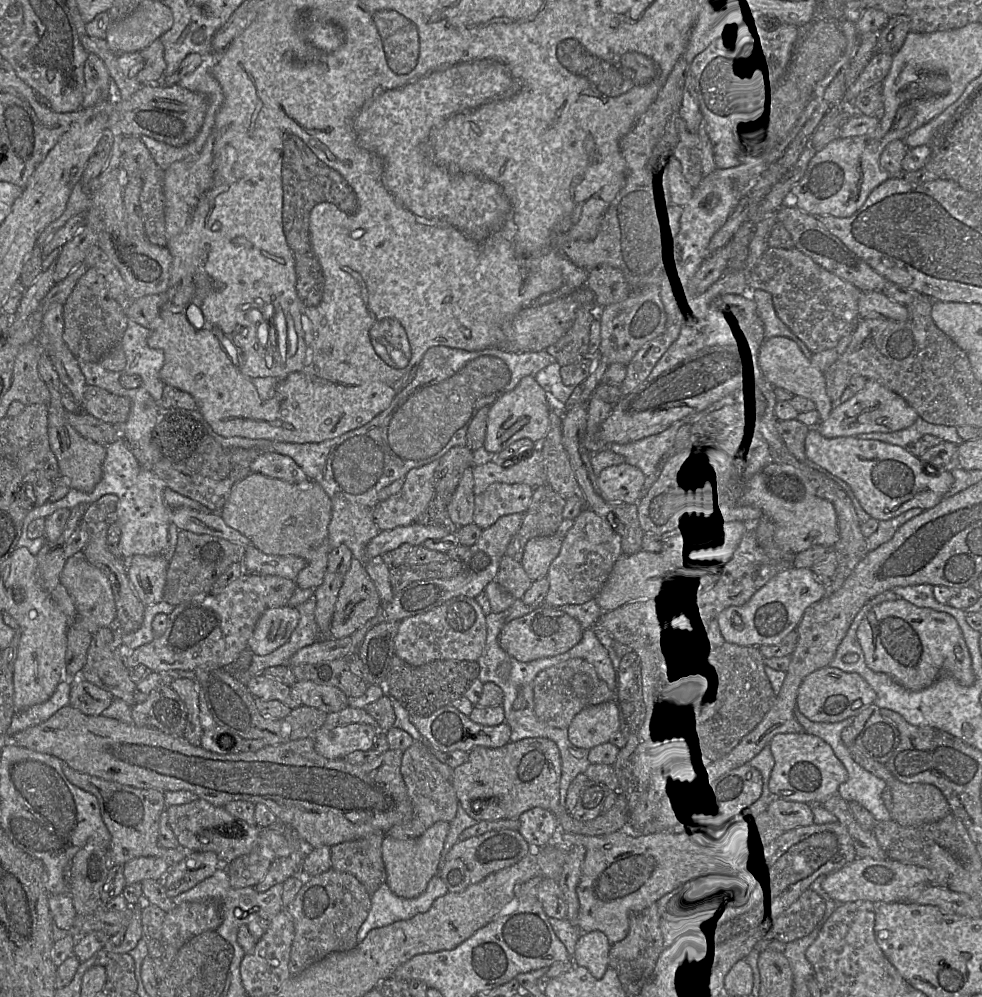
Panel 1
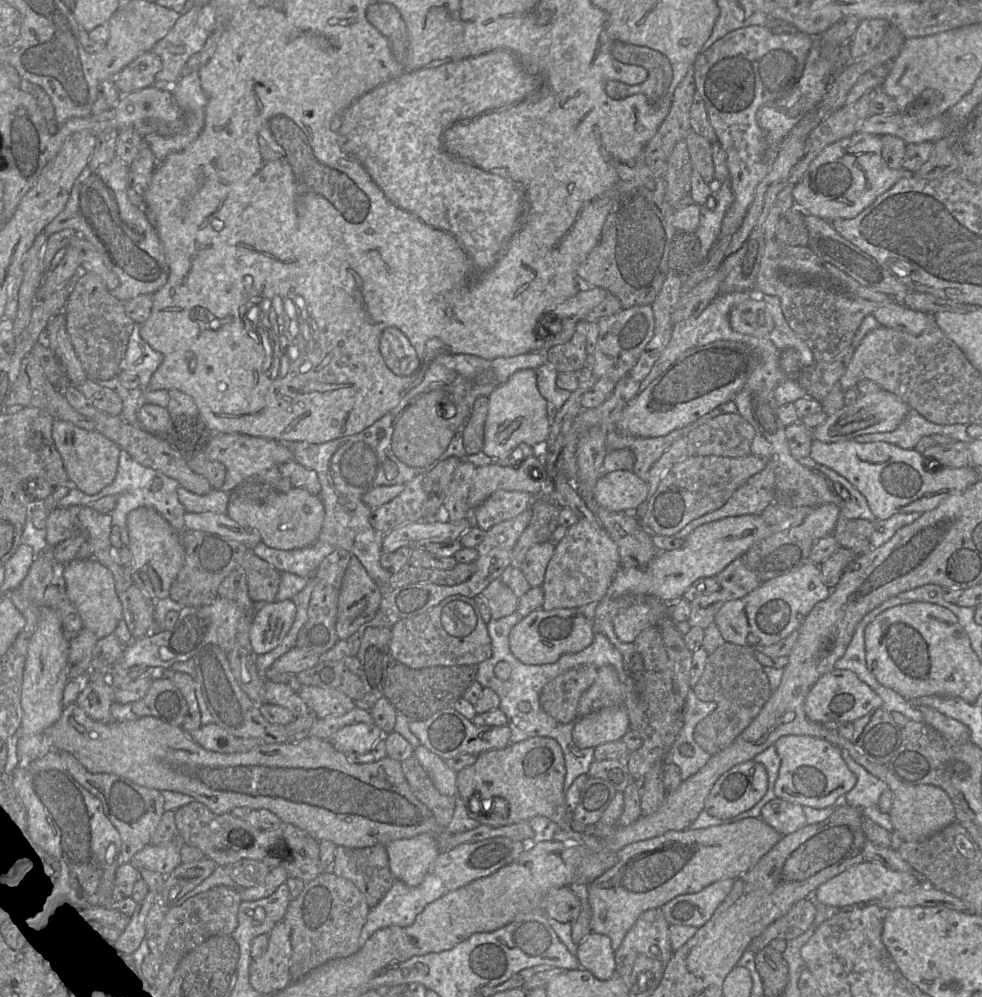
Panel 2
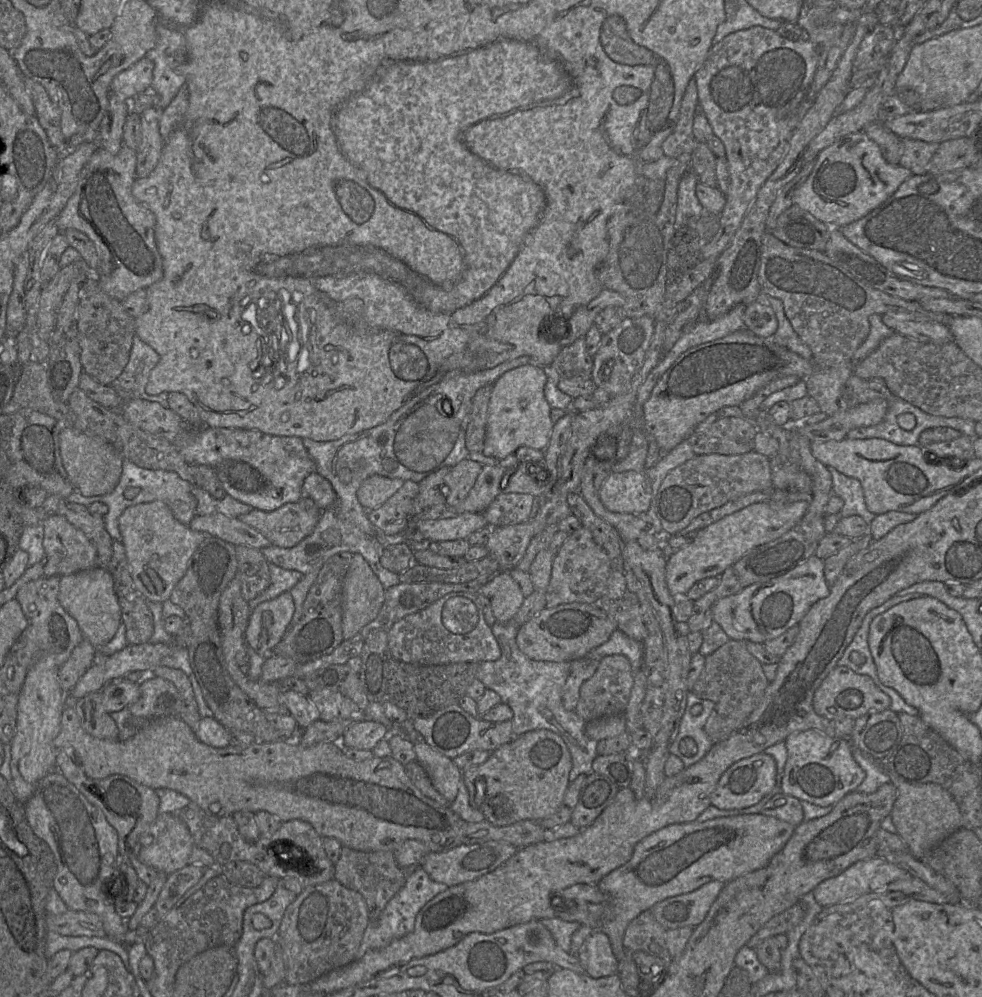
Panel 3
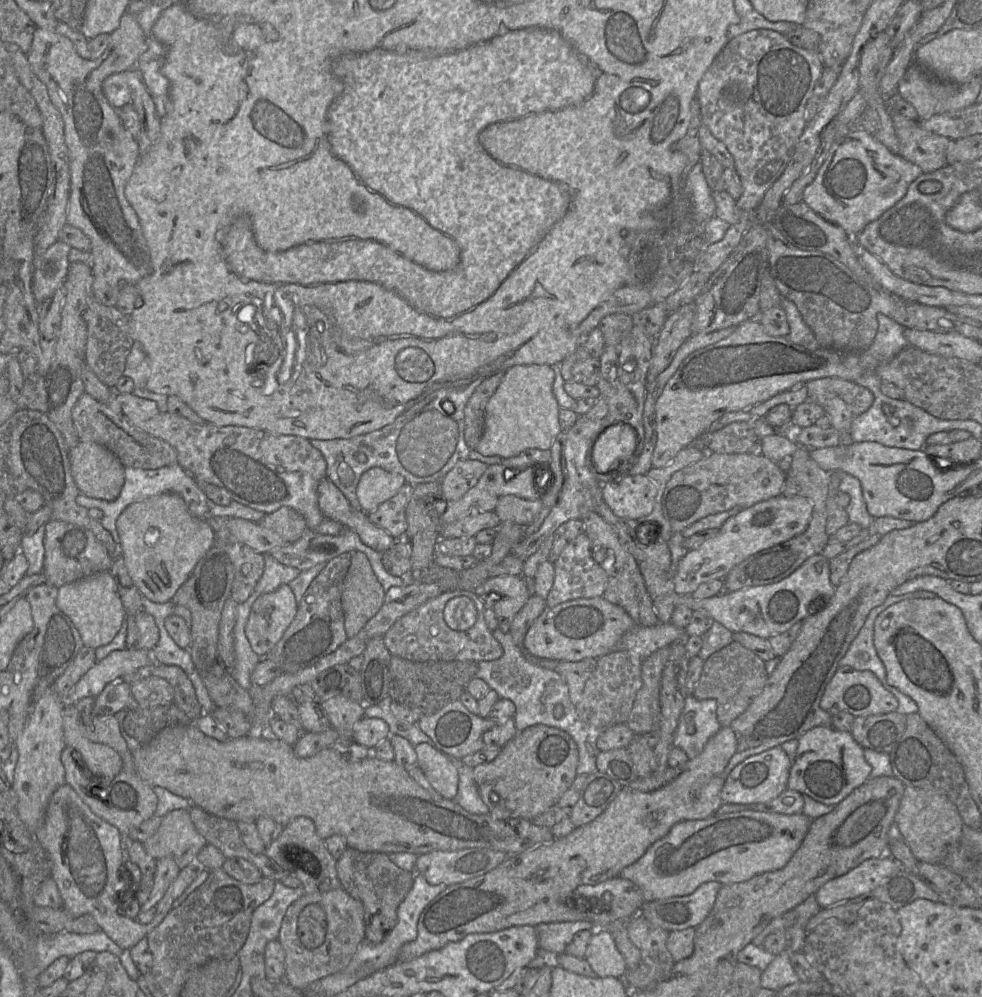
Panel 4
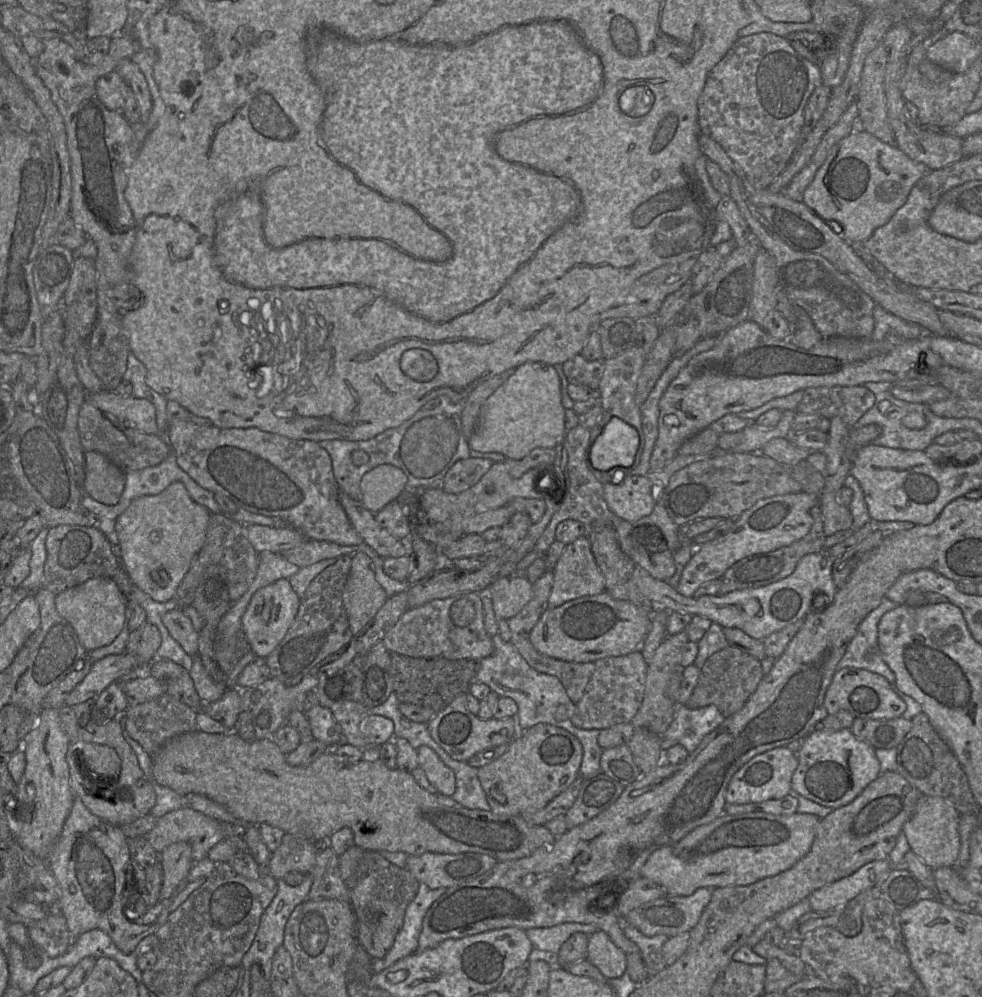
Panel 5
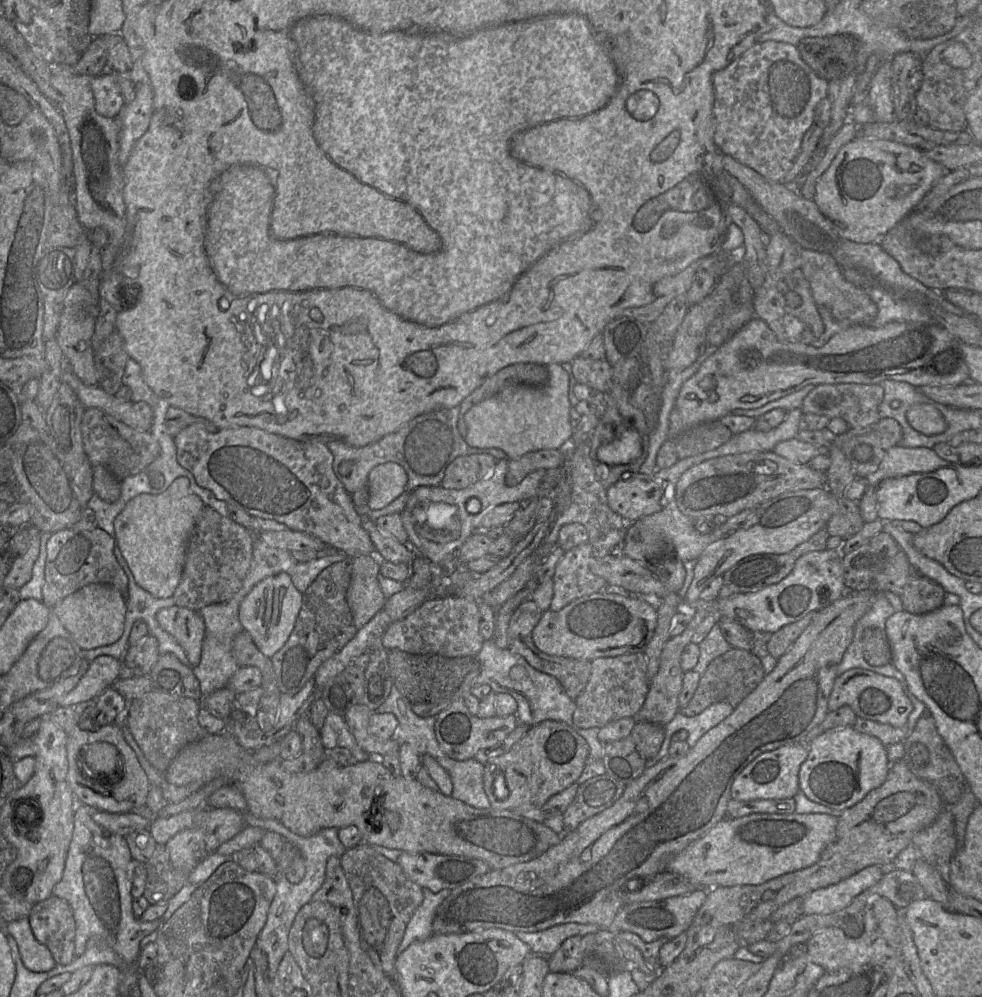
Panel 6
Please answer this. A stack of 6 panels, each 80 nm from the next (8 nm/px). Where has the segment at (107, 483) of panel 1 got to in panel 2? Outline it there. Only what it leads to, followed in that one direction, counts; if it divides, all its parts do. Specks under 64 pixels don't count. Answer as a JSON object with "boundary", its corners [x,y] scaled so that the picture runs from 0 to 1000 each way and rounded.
{"boundary":[[[123,450],[119,476],[112,486],[95,496],[89,496],[76,488],[73,488],[67,497],[59,504],[58,510],[69,511],[71,508],[89,508],[108,497],[117,497],[118,509],[112,515],[114,519],[114,528],[120,529],[123,543],[129,549],[130,534],[128,520],[132,513],[142,509],[157,510],[185,540],[185,534],[188,533],[187,517],[189,516],[189,512],[181,501],[181,490],[183,488],[180,481],[173,479],[162,472],[156,471],[155,469],[147,468],[137,462],[129,452]]]}

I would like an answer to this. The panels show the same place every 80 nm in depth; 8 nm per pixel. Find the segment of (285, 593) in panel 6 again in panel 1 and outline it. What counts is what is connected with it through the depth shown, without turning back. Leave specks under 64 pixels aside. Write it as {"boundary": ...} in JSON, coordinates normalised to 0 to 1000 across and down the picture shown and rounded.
{"boundary":[[[296,608],[271,611],[254,641],[253,650],[262,658],[277,655],[293,643],[304,621],[302,610]]]}

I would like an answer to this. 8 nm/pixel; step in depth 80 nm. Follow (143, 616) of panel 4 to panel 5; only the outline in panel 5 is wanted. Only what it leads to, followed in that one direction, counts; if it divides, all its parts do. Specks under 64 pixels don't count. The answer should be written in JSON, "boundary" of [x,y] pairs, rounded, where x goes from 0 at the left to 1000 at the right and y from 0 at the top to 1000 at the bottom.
{"boundary":[[[149,623],[131,635],[128,654],[136,658],[143,670],[149,670],[159,661],[163,646],[164,637],[161,630]]]}

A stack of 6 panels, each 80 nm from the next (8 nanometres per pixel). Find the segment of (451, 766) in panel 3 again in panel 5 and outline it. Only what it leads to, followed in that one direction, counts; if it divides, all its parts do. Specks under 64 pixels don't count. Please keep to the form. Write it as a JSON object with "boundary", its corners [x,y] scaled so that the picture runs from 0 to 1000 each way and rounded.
{"boundary":[[[428,748],[425,752],[427,769],[429,769],[437,784],[445,791],[445,795],[459,799],[464,792],[464,780],[462,774],[454,768],[443,753],[436,748]]]}

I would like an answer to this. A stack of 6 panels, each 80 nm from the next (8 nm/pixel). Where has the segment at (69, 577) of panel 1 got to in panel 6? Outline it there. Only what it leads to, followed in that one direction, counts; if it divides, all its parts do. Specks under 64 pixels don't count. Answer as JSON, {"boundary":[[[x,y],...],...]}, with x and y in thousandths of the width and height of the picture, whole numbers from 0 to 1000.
{"boundary":[[[93,585],[59,604],[54,614],[71,635],[75,643],[86,652],[97,651],[117,645],[124,637],[128,616],[128,604],[117,589]]]}

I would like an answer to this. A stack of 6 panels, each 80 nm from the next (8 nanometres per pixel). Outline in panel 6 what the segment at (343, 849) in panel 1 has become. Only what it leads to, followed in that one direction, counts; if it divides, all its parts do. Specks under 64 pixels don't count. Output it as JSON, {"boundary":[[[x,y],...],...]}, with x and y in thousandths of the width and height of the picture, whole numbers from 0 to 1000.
{"boundary":[[[373,846],[353,852],[346,866],[358,894],[368,948],[382,969],[401,983],[405,950],[414,927],[431,905],[431,892],[414,880],[405,865],[394,862]]]}

